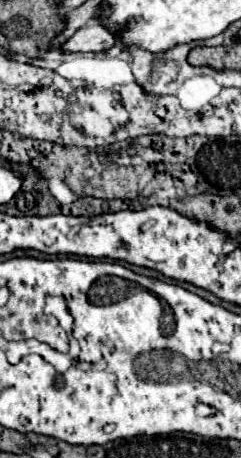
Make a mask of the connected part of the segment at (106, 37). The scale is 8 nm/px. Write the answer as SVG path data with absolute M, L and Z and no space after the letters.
M89 20L69 40L61 44L63 52L103 52L117 44L113 32L101 26L101 20Z

